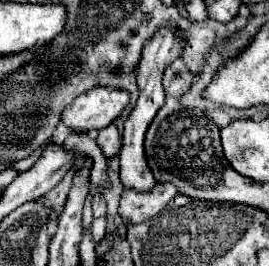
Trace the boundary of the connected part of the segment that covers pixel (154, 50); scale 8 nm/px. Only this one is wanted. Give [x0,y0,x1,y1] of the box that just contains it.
[119,28,183,192]

